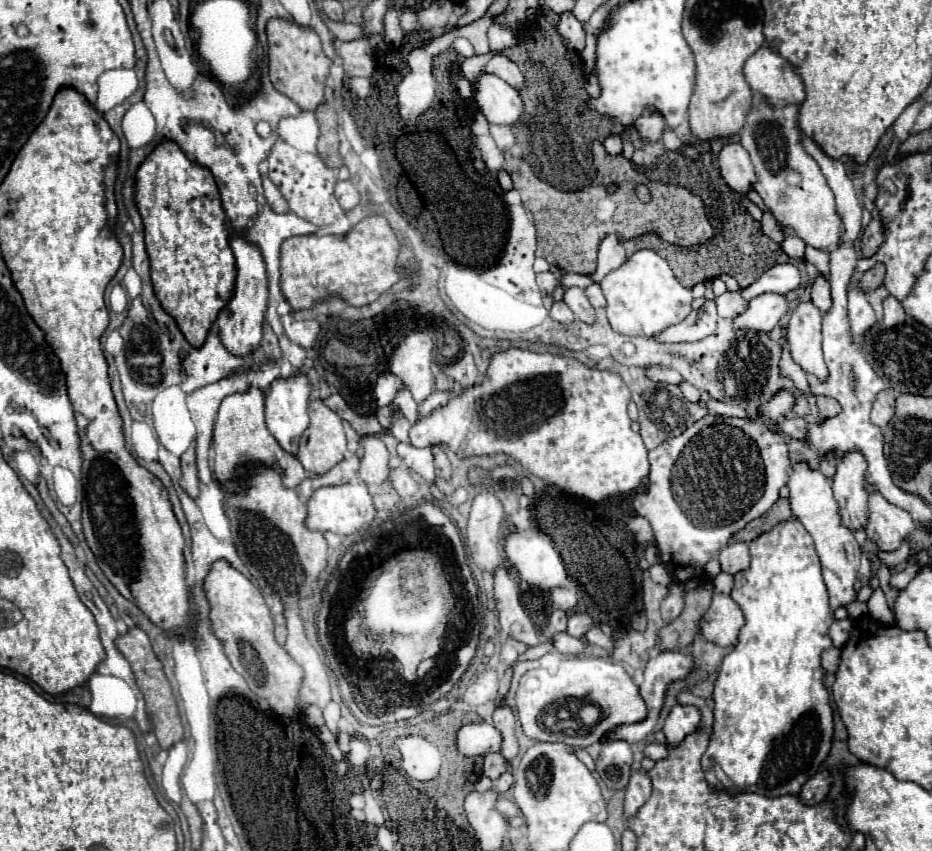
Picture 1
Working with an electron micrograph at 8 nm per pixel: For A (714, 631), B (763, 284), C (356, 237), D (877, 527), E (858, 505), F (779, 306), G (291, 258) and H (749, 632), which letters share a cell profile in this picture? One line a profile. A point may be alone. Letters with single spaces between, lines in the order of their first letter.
A
B
C G
D
E
F
H

